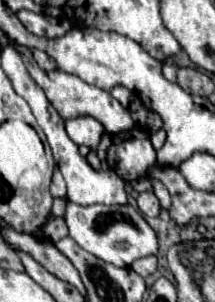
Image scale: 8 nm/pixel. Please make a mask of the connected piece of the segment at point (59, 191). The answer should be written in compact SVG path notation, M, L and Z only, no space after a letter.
M58 169L54 171L50 193L52 193L52 197L66 197L66 185L64 185L64 179L62 179L62 175L60 175Z

